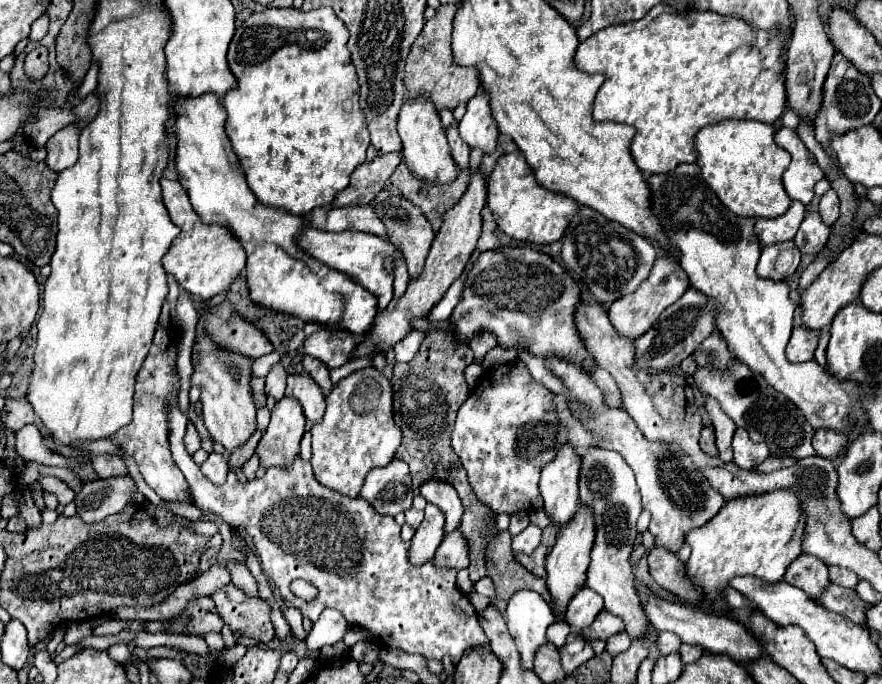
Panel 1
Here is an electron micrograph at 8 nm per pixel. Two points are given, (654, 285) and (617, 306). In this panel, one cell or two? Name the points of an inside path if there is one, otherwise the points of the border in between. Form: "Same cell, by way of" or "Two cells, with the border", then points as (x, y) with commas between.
Same cell, by way of (637, 305)

